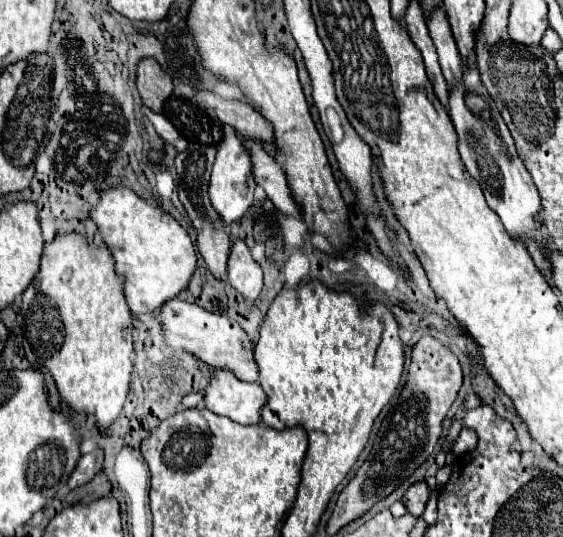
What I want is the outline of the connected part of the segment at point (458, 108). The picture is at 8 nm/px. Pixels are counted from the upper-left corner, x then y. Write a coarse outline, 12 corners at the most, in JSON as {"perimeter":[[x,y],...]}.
{"perimeter":[[474,58],[448,86],[468,172],[512,236],[538,234],[538,190]]}

